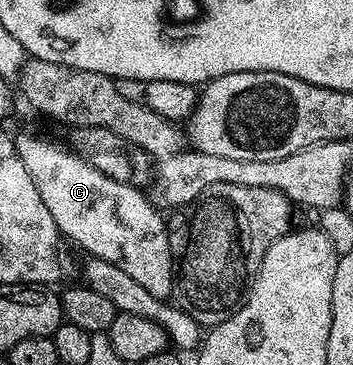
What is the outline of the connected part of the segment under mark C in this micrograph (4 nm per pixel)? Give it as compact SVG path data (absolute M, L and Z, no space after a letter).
M19 134L16 142L20 161L24 161L24 169L28 169L28 177L32 177L32 185L36 185L59 232L65 238L67 235L76 246L83 247L87 256L114 263L148 293L152 293L153 297L169 300L174 290L175 274L174 262L170 256L170 231L168 223L166 227L162 220L163 212L147 196L146 200L137 186L117 183L92 165L86 164L73 150L61 151L56 144L49 143L46 139L33 139L30 135Z

